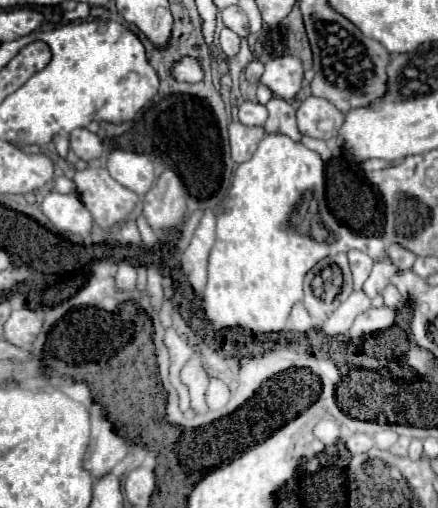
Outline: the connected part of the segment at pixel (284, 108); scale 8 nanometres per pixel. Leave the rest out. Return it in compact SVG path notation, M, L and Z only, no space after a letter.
M272 97L266 103L266 109L270 113L270 117L264 125L266 133L276 131L276 133L284 133L284 135L292 137L294 141L300 141L300 131L296 125L296 109L288 101L282 101L280 97Z

